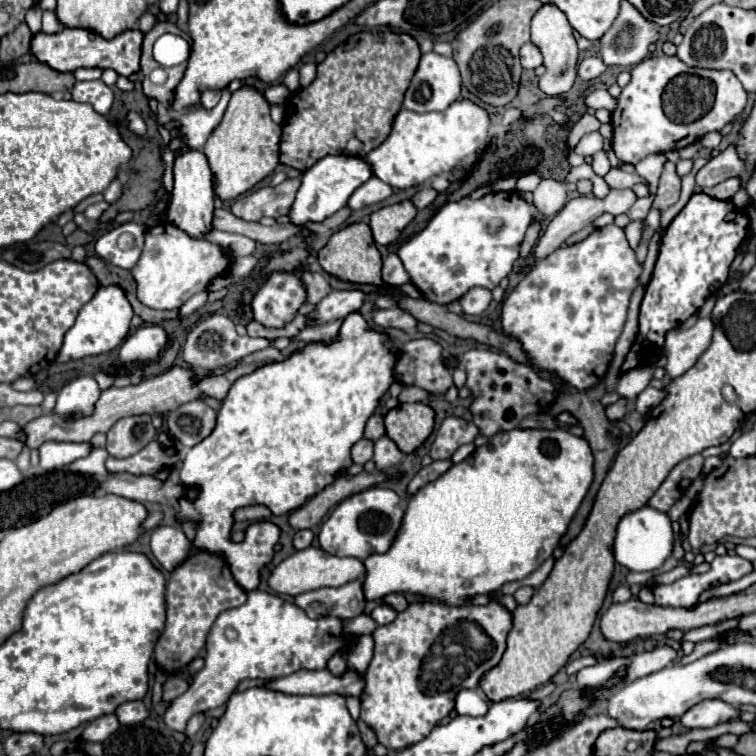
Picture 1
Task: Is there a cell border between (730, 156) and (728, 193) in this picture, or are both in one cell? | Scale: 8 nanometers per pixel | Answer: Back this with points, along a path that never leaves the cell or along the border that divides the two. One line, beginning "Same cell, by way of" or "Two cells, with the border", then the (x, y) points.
Two cells, with the border (706, 192), (708, 191), (708, 189), (712, 189), (712, 187), (715, 187), (717, 184), (723, 183), (728, 179), (734, 177), (741, 178)

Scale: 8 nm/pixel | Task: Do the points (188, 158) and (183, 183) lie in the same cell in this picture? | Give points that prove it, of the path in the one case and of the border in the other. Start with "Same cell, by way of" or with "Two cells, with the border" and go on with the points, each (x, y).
Same cell, by way of (180, 173)

